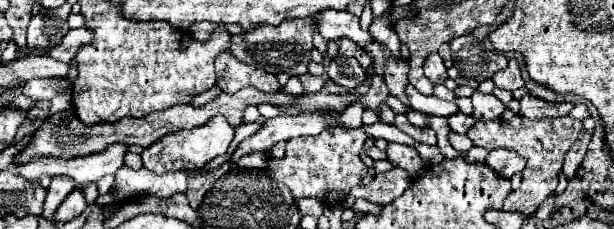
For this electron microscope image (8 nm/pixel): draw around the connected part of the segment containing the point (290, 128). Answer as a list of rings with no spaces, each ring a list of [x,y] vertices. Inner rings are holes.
[[[299,114],[299,116],[279,116],[273,120],[267,120],[253,136],[245,138],[231,158],[234,166],[237,160],[251,154],[251,152],[269,152],[277,142],[291,140],[295,136],[317,136],[323,128],[329,124],[321,120],[321,116],[315,114]]]

